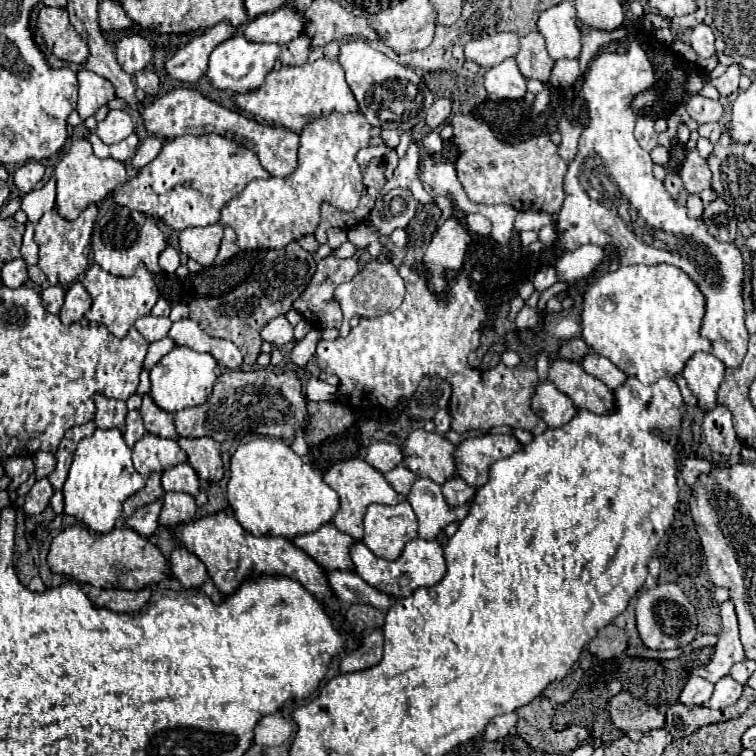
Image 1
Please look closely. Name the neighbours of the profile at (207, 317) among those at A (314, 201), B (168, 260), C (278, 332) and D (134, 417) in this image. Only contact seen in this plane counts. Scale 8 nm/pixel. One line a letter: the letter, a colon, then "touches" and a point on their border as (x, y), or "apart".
A: touches (280, 248)
B: apart
C: touches (267, 324)
D: apart

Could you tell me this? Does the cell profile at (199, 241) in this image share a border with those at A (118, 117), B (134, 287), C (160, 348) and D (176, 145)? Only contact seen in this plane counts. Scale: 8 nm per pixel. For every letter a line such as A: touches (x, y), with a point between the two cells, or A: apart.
A: apart
B: apart
C: apart
D: touches (199, 226)

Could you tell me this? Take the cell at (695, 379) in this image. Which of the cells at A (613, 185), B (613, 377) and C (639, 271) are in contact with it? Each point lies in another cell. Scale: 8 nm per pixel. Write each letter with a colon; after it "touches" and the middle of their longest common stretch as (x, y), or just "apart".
A: touches (719, 359)
B: apart
C: touches (691, 357)

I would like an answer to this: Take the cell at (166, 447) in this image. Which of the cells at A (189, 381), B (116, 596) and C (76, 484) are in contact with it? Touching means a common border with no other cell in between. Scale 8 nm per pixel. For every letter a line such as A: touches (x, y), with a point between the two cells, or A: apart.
A: apart
B: apart
C: touches (134, 467)

